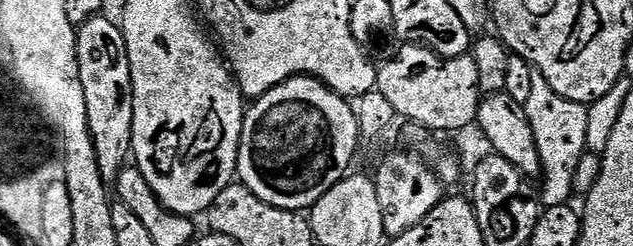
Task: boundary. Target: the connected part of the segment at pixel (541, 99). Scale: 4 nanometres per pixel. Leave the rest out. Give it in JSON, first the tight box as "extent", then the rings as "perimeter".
{"extent":[525,73,589,208],"perimeter":[[[538,73],[532,74],[533,89],[529,93],[529,101],[525,104],[527,120],[533,129],[533,137],[537,141],[537,153],[543,166],[543,195],[541,203],[544,208],[566,207],[572,202],[573,173],[577,173],[577,165],[587,151],[587,130],[589,129],[589,113],[581,103],[574,103],[561,97]]]}

